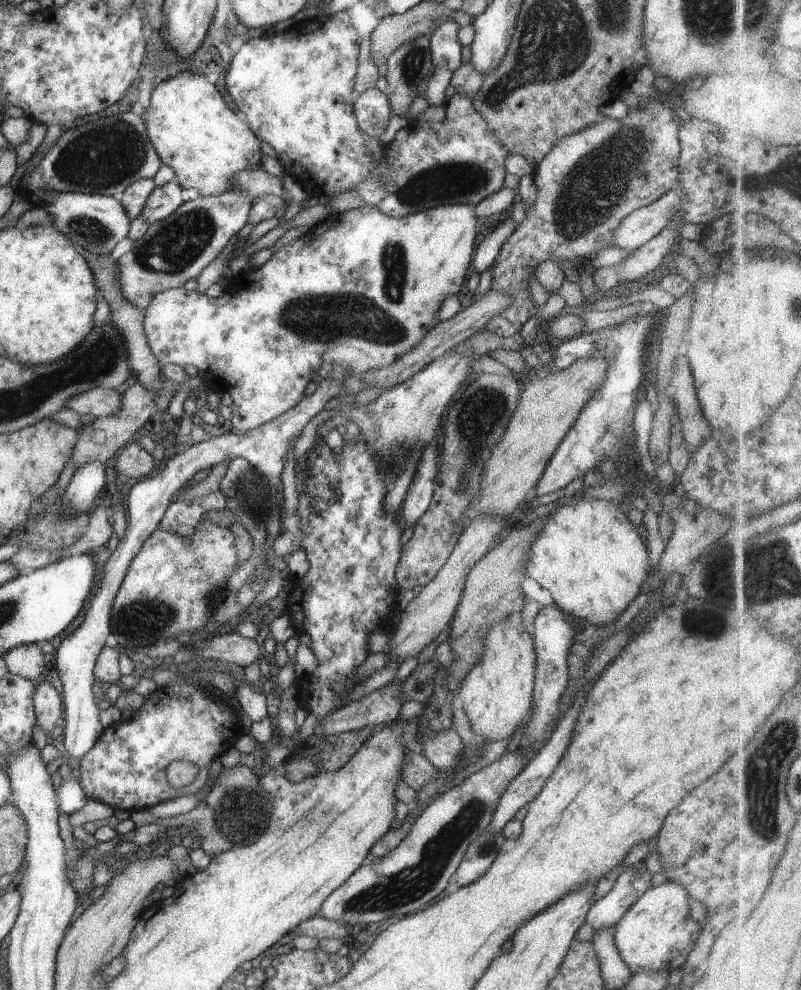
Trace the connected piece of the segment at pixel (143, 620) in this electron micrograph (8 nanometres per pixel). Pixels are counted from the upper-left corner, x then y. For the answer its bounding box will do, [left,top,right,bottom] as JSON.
[110,518,240,651]

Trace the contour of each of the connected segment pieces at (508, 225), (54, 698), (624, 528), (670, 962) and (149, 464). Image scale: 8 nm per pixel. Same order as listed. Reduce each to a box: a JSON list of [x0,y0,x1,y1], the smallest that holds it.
[[472,218,516,274],[32,682,65,738],[526,497,650,627],[614,881,701,974],[115,440,160,479]]

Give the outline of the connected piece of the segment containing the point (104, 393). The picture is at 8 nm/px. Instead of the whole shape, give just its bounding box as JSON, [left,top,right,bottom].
[65,387,122,419]

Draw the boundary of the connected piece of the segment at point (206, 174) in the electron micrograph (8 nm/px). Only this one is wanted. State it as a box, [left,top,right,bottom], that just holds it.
[143,71,262,196]

